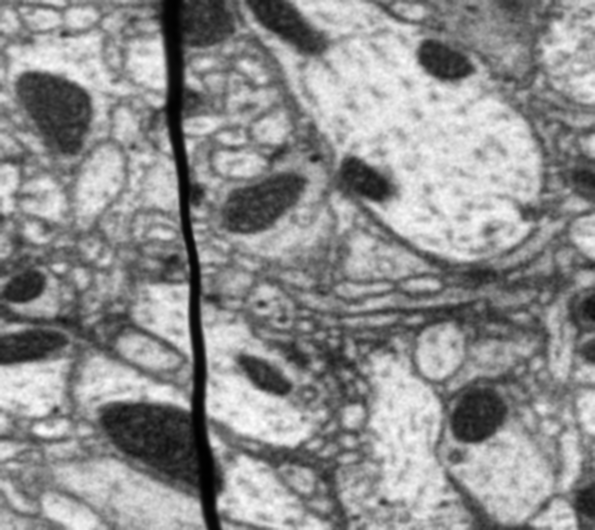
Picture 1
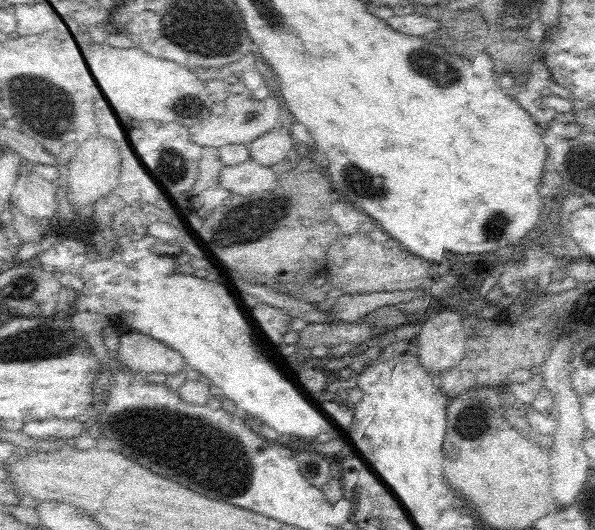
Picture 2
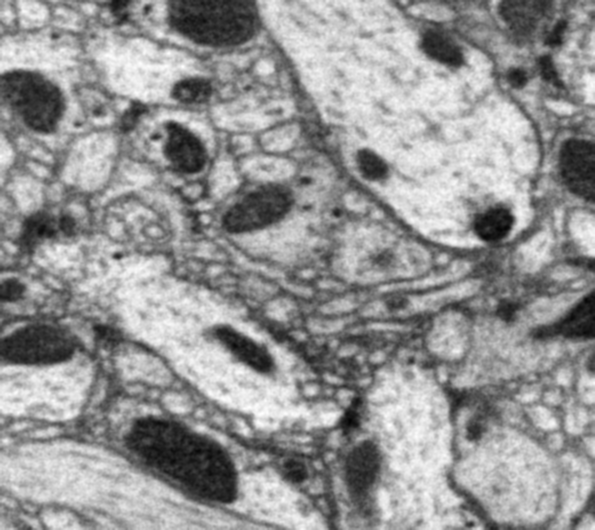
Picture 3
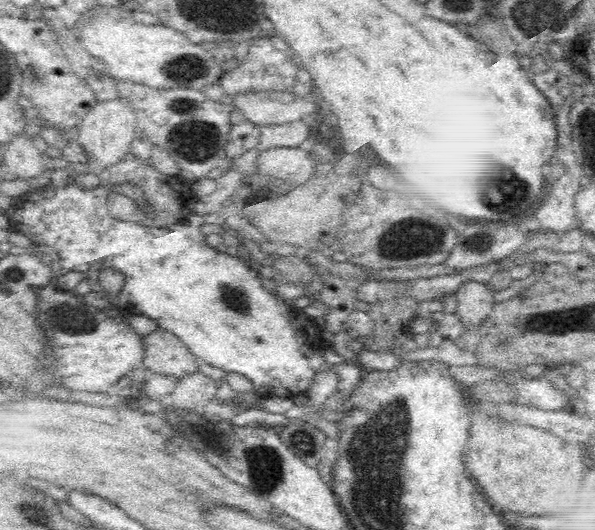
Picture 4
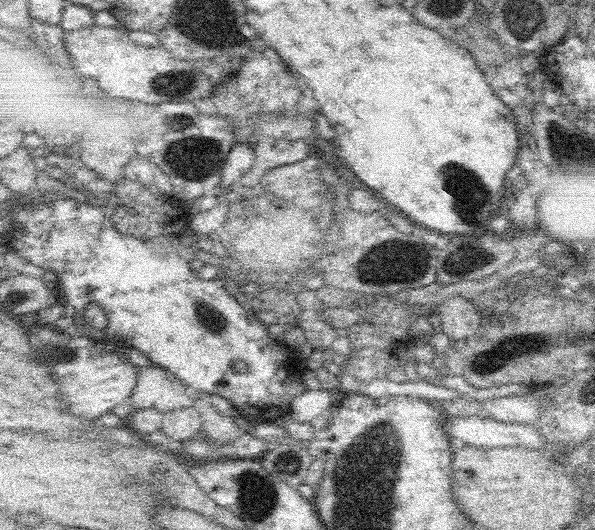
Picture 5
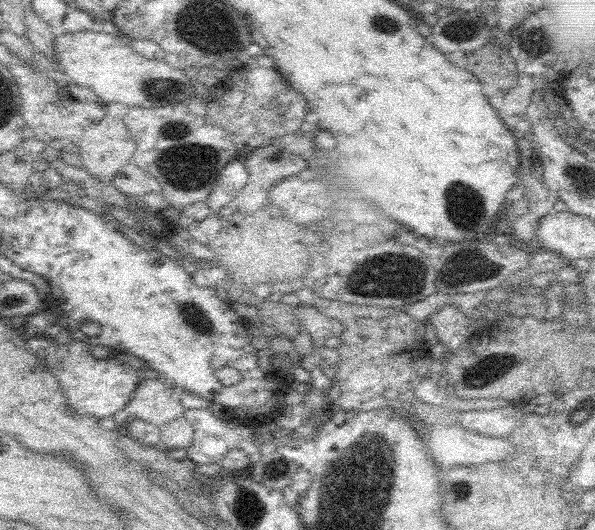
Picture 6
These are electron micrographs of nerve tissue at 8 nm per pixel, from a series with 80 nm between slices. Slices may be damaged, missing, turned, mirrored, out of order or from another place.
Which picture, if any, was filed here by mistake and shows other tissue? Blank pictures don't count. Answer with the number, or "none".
none

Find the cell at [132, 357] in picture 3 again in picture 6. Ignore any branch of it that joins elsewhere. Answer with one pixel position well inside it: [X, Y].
[157, 403]

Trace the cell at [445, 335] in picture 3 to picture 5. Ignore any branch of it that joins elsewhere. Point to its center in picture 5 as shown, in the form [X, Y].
[461, 317]

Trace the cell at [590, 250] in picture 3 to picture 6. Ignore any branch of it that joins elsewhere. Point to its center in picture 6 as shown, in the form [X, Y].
[573, 236]

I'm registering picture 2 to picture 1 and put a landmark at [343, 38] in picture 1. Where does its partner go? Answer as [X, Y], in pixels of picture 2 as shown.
[337, 52]

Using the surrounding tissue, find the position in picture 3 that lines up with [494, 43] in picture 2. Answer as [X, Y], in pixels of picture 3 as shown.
[498, 45]

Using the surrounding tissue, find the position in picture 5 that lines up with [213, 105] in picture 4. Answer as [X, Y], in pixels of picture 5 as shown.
[211, 122]

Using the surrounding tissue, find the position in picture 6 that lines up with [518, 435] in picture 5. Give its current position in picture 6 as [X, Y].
[508, 451]

